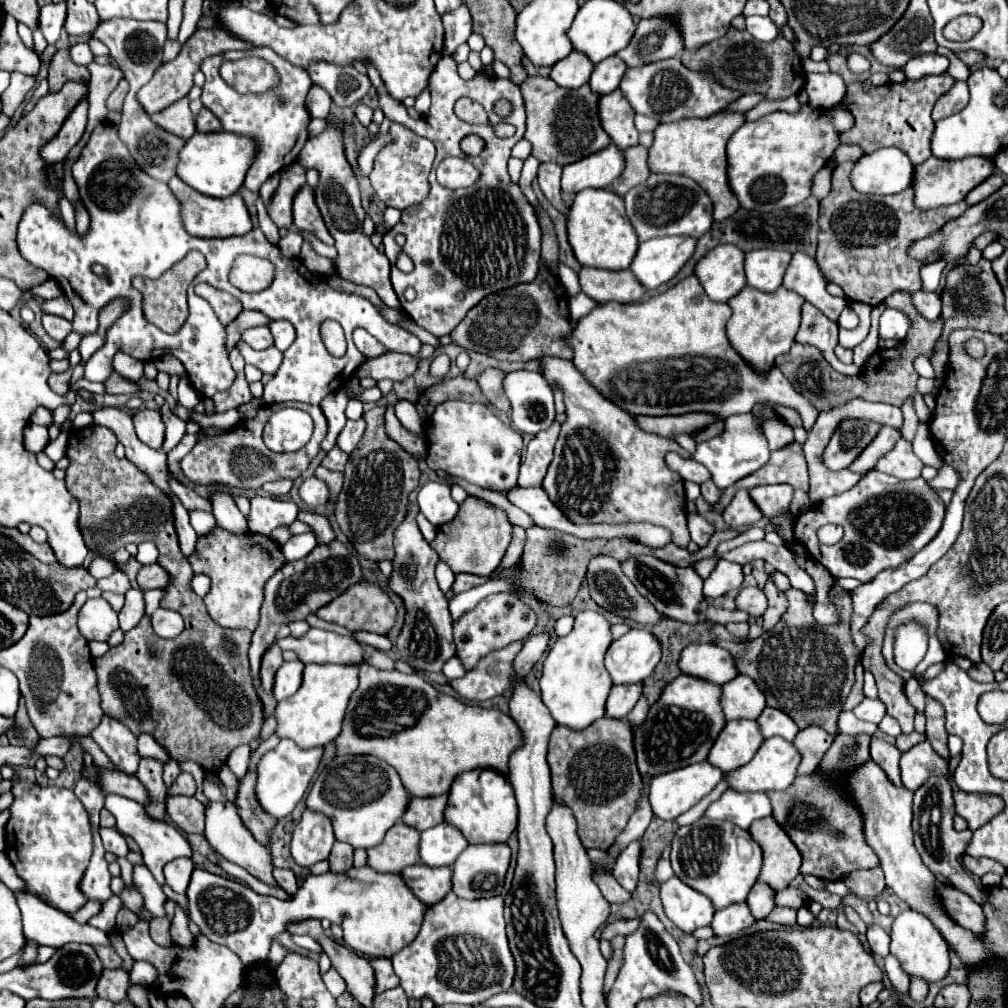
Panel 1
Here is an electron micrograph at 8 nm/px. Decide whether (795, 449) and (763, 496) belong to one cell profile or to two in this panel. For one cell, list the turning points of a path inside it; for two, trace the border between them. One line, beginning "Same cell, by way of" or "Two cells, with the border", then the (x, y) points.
Two cells, with the border (749, 489), (758, 486), (774, 484), (787, 484), (793, 486), (795, 489)

